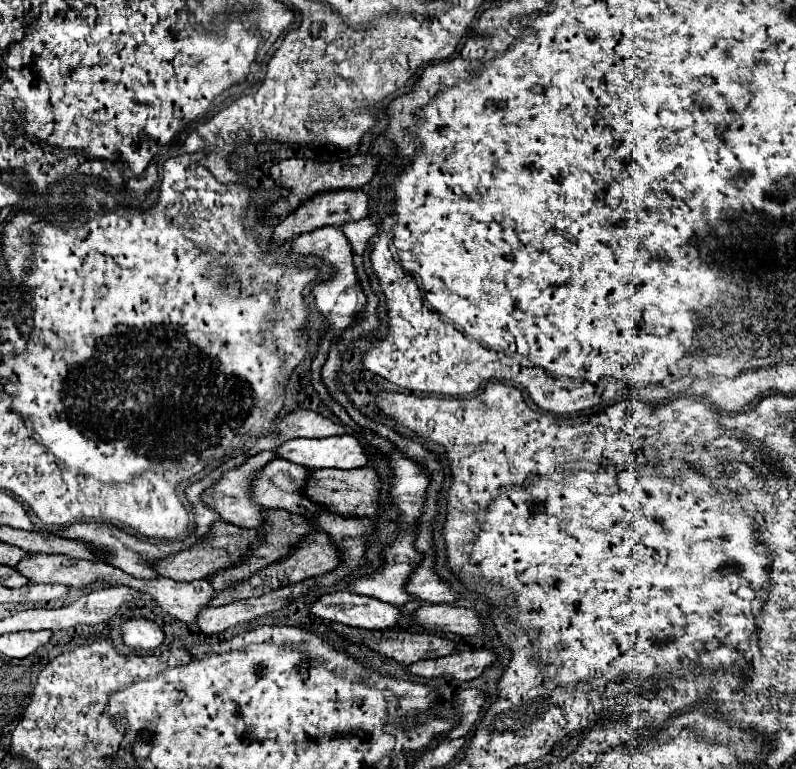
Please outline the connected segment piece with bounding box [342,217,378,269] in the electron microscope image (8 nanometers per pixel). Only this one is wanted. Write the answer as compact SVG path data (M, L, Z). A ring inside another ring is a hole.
M364 217L360 221L344 223L342 229L344 229L344 235L348 237L348 241L352 241L352 251L354 251L354 257L356 257L356 269L364 267L362 253L366 251L370 237L374 237L376 231L378 231L376 223L370 217Z

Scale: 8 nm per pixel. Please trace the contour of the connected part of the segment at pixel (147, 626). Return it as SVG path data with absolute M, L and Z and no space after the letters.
M128 619L122 625L124 643L132 649L156 649L164 641L162 629L146 619Z

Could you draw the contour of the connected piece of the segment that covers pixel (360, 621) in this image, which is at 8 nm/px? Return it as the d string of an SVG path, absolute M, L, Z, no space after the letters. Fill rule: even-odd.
M336 591L320 597L310 611L326 621L336 621L362 629L392 629L400 619L400 607L368 595Z

